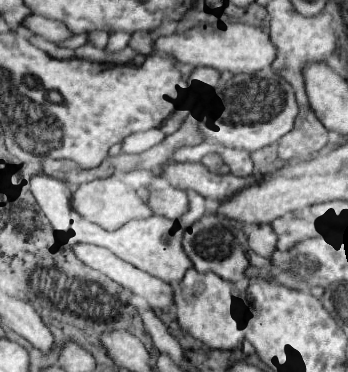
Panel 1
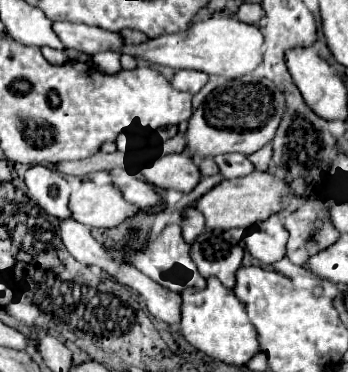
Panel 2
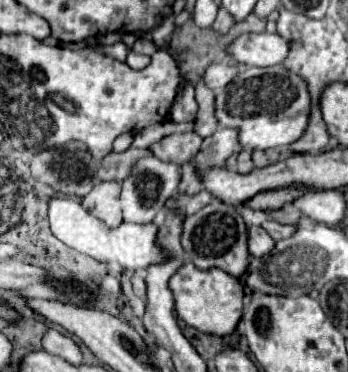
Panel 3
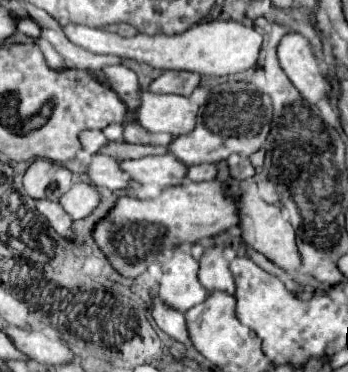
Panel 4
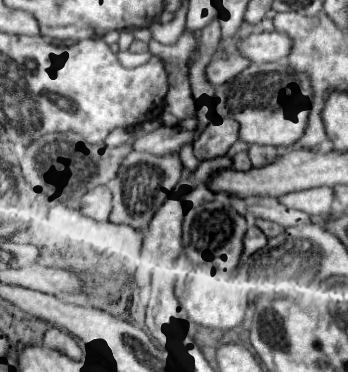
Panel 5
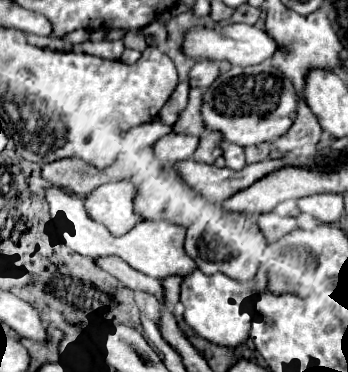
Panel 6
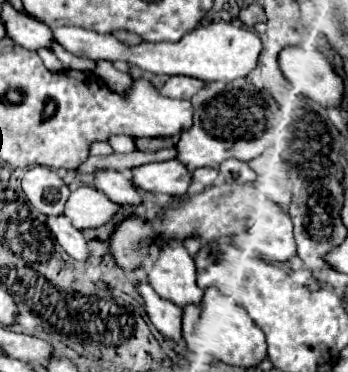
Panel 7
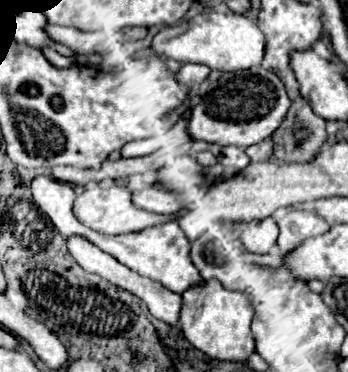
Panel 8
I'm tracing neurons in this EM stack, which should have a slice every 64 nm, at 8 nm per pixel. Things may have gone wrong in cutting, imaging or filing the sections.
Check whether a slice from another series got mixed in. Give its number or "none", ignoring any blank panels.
none

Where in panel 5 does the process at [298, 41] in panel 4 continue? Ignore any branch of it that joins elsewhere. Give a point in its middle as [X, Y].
[345, 123]

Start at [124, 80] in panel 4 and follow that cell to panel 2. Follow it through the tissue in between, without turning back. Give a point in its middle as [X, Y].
[107, 62]

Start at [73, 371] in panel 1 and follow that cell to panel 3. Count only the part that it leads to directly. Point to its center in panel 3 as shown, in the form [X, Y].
[57, 345]

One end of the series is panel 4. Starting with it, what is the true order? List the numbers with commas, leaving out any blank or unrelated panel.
4, 7, 2, 8, 1, 6, 3, 5

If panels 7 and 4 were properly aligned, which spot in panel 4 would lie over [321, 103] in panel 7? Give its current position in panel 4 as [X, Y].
[319, 108]

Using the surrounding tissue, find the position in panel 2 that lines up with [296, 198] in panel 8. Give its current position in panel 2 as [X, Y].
[299, 203]

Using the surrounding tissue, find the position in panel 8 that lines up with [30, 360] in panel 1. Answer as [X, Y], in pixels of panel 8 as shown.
[33, 365]

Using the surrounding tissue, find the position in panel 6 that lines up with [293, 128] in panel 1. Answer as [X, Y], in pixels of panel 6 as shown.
[286, 124]

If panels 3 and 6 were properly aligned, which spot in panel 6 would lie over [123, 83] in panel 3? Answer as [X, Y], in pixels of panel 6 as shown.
[116, 79]

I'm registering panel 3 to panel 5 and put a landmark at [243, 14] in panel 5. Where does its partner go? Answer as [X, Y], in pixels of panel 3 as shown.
[249, 16]

